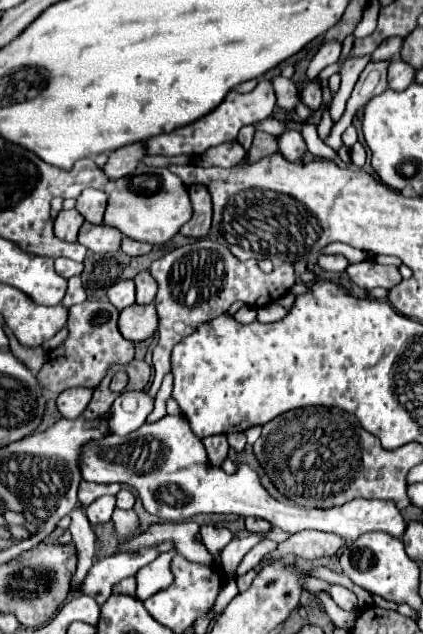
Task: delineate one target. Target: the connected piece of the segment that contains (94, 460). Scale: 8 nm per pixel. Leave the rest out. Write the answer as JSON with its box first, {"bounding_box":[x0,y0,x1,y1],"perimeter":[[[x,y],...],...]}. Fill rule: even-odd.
{"bounding_box":[79,415,407,541],"perimeter":[[[165,415],[157,423],[145,423],[125,437],[107,435],[103,439],[91,439],[81,451],[79,471],[87,481],[131,485],[137,489],[143,507],[165,521],[189,519],[199,513],[235,513],[243,517],[261,517],[287,533],[317,529],[341,535],[345,541],[357,539],[367,531],[383,531],[401,537],[407,527],[393,501],[355,499],[331,509],[305,509],[275,501],[249,465],[239,465],[235,475],[211,467],[201,439],[191,435],[191,427],[187,427],[183,415]]]}

